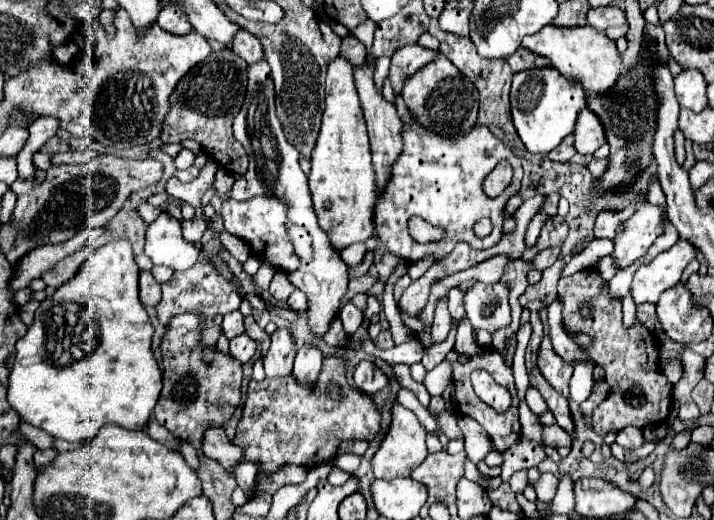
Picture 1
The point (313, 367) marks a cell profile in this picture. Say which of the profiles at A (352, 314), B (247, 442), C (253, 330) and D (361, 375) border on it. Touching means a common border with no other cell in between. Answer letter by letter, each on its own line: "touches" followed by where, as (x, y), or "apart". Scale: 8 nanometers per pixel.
A: apart
B: touches (305, 385)
C: apart
D: apart

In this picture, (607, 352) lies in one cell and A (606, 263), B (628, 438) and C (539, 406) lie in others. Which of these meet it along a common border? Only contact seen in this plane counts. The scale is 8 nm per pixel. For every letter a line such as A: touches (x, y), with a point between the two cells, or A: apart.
A: touches (600, 276)
B: touches (629, 426)
C: apart

